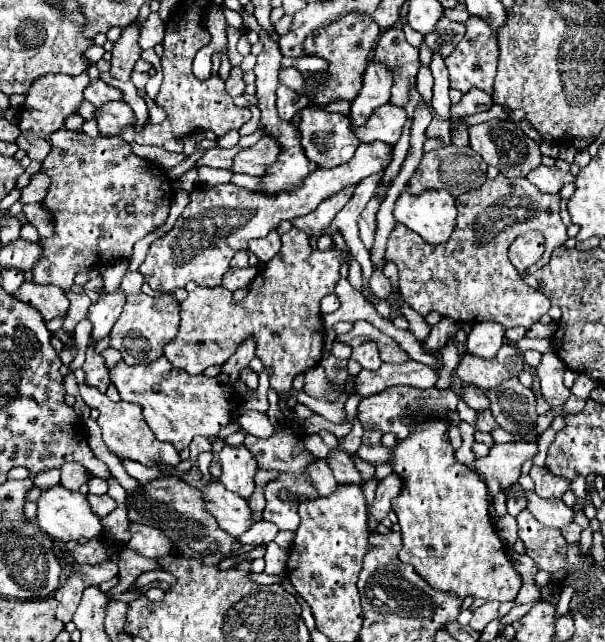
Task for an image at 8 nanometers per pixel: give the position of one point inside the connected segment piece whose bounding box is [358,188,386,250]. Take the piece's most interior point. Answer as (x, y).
(367, 222)

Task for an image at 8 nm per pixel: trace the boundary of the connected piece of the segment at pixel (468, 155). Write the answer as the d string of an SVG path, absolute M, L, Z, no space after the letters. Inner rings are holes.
M450 144L450 146L444 146L444 148L424 154L416 172L412 174L412 178L408 180L404 190L408 190L410 194L420 194L424 190L448 190L456 198L468 190L480 188L486 182L487 169L486 162L470 146L458 148L458 146Z

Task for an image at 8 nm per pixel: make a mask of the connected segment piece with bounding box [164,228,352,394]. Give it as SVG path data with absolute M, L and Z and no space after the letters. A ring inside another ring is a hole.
M292 228L282 236L282 248L278 256L274 256L264 270L260 272L260 278L256 276L250 286L248 286L248 296L242 302L232 300L232 292L228 292L222 286L216 288L202 288L190 282L186 286L188 298L184 304L180 304L180 332L178 336L164 348L164 356L174 368L186 370L188 374L202 374L204 368L208 366L222 366L244 342L246 338L256 340L256 356L264 362L264 368L270 370L270 386L278 394L286 394L292 388L292 380L296 374L304 374L306 370L318 366L322 360L324 352L324 322L322 322L322 312L320 312L320 300L334 292L336 282L340 280L340 266L344 262L350 262L350 254L342 252L336 244L332 244L326 252L314 250L308 244L306 234L298 234L298 228Z

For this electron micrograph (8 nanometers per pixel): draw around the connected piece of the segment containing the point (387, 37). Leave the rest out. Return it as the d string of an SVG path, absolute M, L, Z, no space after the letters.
M390 28L376 44L374 62L382 62L394 72L390 104L404 106L408 102L410 84L416 84L416 72L420 66L418 48L406 42L404 32L400 28Z

